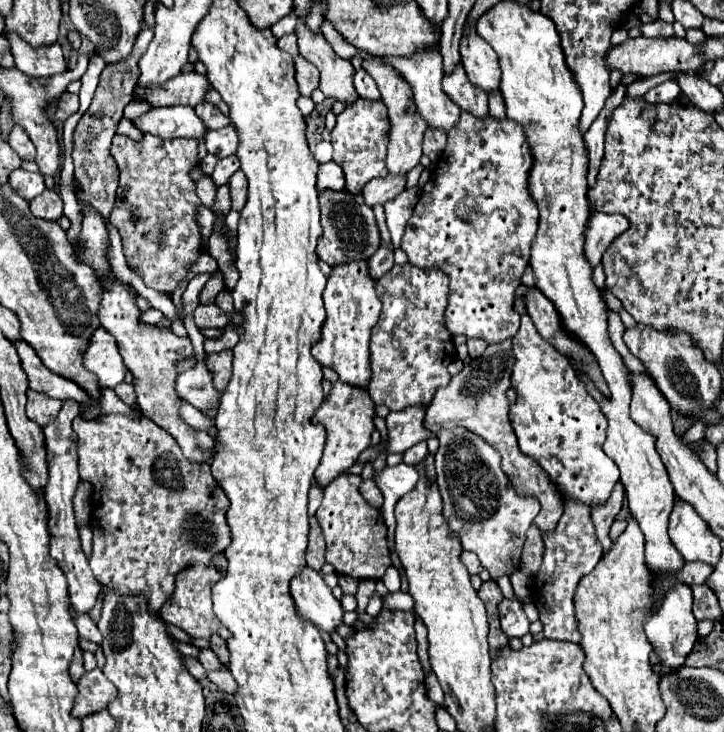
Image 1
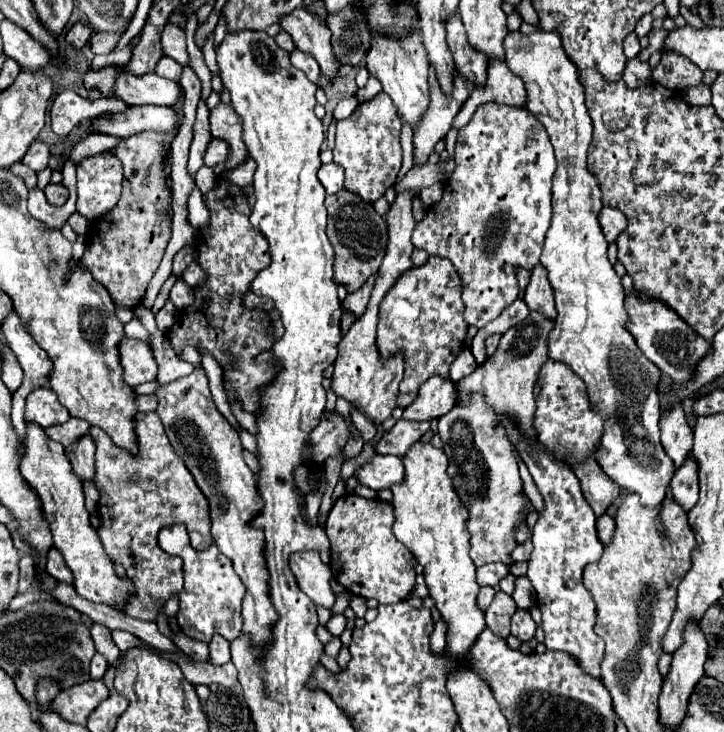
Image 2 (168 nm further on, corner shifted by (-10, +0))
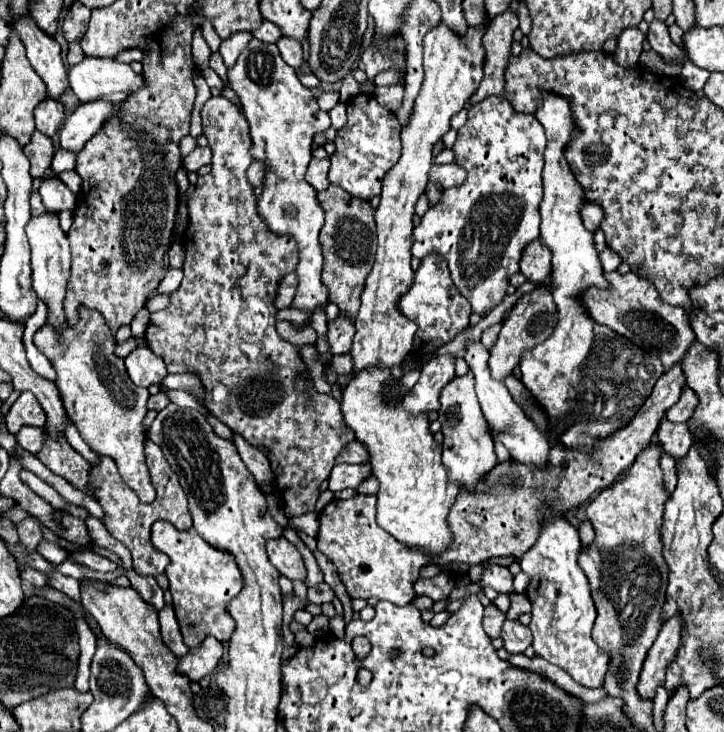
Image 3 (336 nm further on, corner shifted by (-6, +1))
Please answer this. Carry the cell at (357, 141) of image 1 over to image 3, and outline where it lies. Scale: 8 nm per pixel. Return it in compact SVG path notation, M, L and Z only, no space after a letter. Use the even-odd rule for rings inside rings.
M356 95L348 103L348 121L336 135L336 153L330 157L330 183L340 185L350 195L364 201L380 195L384 173L400 159L400 123L384 109L374 95Z

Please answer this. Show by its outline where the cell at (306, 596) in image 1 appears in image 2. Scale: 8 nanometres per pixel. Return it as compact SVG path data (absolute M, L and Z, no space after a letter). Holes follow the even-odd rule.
M318 550L310 552L296 552L290 556L290 568L298 580L300 590L312 598L314 604L332 610L336 602L336 594L330 588L332 570L328 564L320 560Z

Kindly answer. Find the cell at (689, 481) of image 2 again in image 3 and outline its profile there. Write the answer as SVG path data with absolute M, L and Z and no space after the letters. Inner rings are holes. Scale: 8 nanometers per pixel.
M664 417L658 425L658 441L664 451L672 457L684 457L692 445L692 437L688 433L688 423L672 423Z

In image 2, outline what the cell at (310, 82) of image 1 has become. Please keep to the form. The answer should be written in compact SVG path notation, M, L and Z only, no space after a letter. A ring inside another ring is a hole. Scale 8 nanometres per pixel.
M294 50L292 54L290 54L290 60L292 60L292 64L296 66L296 68L300 68L306 76L308 76L308 80L310 82L314 82L314 84L318 84L318 80L320 80L320 66L318 66L318 62L310 56L310 54L304 54L304 52L300 52L300 50Z

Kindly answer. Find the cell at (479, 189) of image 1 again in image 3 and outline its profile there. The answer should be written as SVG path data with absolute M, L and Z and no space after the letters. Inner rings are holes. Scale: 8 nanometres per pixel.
M492 95L468 111L468 121L458 129L454 143L454 163L468 173L464 185L446 189L436 207L428 209L420 225L412 233L412 255L422 259L428 253L438 253L446 259L452 281L458 291L470 301L472 313L486 315L496 307L508 289L508 279L518 273L518 263L524 247L538 237L540 229L540 201L542 201L542 165L546 135L534 115L516 113L502 95Z

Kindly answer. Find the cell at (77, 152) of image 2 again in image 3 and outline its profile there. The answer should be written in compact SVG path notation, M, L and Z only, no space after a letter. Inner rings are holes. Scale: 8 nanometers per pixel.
M60 149L60 151L56 151L54 153L54 159L52 159L52 165L50 165L50 169L56 173L56 175L60 175L62 171L66 171L66 169L74 169L74 165L76 165L76 153L64 153L64 149Z

